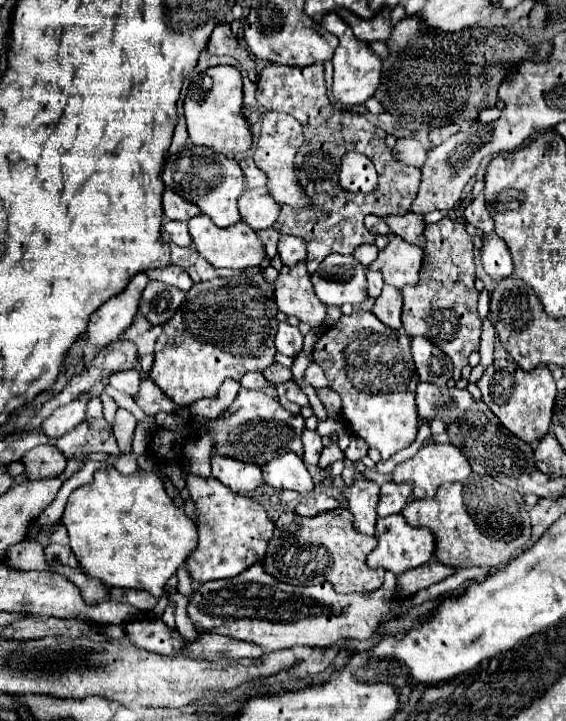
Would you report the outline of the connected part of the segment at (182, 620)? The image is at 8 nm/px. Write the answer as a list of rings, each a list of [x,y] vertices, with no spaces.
[[[180,593],[171,594],[169,596],[172,600],[177,600],[177,612],[175,612],[175,618],[177,618],[177,630],[179,634],[185,638],[185,640],[195,640],[195,636],[199,634],[197,628],[193,626],[191,618],[187,616],[187,610],[185,606],[188,604],[189,597],[181,596]]]

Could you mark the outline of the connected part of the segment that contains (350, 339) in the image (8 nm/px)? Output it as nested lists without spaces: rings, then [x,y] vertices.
[[[353,310],[349,316],[341,316],[335,326],[319,336],[313,348],[313,360],[321,366],[331,390],[341,396],[341,416],[347,428],[367,442],[369,448],[377,448],[383,460],[389,460],[399,450],[407,448],[417,436],[417,412],[415,412],[415,366],[411,364],[409,338],[403,332],[387,328],[373,312]]]

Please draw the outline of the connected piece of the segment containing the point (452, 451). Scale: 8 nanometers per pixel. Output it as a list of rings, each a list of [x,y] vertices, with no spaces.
[[[427,444],[423,446],[413,458],[397,464],[393,472],[393,482],[409,482],[413,484],[413,498],[427,498],[435,494],[435,488],[439,488],[445,482],[461,482],[471,474],[471,466],[467,458],[453,446],[453,444]]]

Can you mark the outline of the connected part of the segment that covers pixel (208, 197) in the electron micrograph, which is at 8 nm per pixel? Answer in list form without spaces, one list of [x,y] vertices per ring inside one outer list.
[[[185,144],[181,152],[167,154],[165,166],[163,166],[163,182],[173,192],[193,202],[195,206],[199,206],[199,210],[205,216],[209,216],[217,226],[225,228],[239,222],[237,198],[239,198],[239,192],[243,192],[245,180],[237,162],[227,158],[225,154],[219,154],[207,146],[197,148],[195,144]]]

